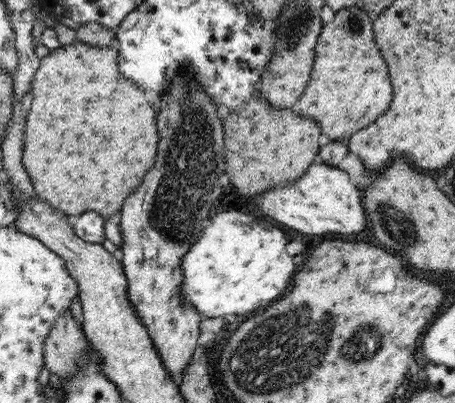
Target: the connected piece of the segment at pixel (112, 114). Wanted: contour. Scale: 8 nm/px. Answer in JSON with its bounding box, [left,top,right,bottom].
[24,43,159,220]

